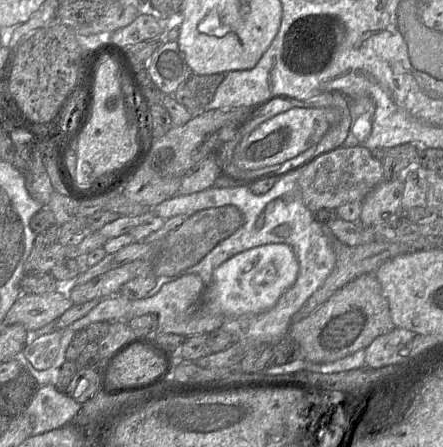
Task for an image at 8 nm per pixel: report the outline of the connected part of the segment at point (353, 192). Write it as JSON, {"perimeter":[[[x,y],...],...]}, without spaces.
{"perimeter":[[[363,146],[337,148],[322,154],[297,170],[297,189],[300,201],[311,212],[361,201],[367,193],[382,181],[381,161],[375,159]]]}

